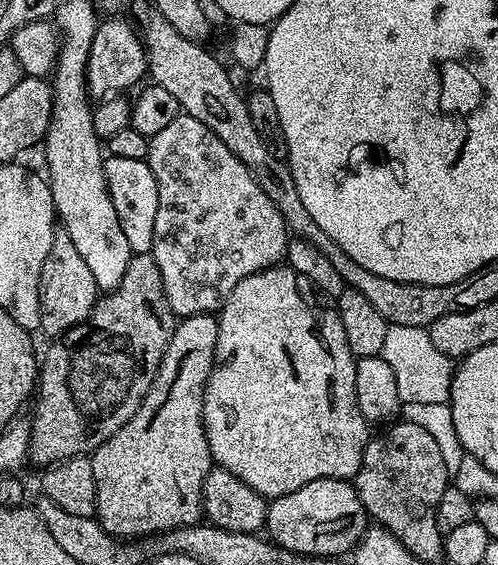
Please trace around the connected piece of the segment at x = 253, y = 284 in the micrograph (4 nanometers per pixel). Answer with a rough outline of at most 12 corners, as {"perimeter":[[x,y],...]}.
{"perimeter":[[291,266],[238,280],[212,461],[266,499],[352,480],[357,357]]}

